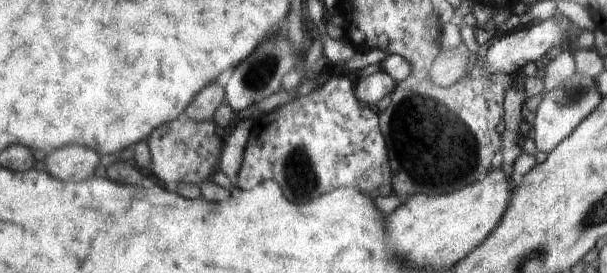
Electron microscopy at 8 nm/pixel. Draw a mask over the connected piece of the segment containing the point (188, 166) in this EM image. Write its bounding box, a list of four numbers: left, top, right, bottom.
[148,115,217,185]

